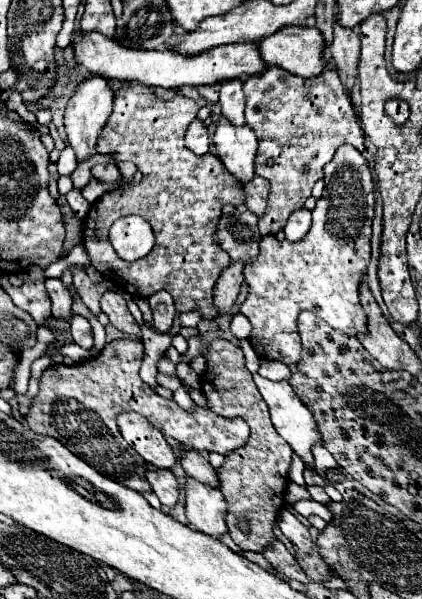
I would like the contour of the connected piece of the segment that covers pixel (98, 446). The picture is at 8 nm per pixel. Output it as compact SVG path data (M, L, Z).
M122 338L104 346L102 354L78 362L72 366L52 364L40 378L40 392L32 400L26 422L32 432L48 434L60 440L70 452L88 462L100 474L144 494L150 492L150 484L146 480L148 466L136 454L132 456L126 440L122 438L116 416L122 410L140 410L148 414L148 420L162 428L162 434L172 438L184 438L184 446L192 450L208 450L218 454L234 452L244 446L250 436L250 428L240 418L224 418L214 414L208 408L194 406L192 412L180 408L174 400L166 400L158 396L148 384L138 376L140 364L144 356L144 346L140 340Z

